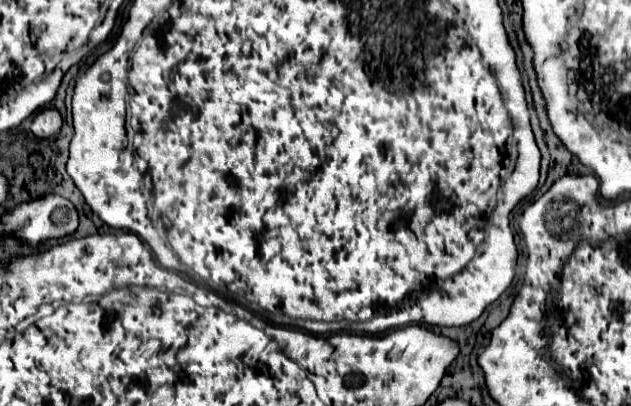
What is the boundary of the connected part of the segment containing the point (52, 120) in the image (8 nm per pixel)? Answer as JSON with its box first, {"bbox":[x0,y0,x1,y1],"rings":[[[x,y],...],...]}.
{"bbox":[31,108,61,138],"rings":[[[47,108],[47,110],[41,110],[33,122],[31,122],[31,132],[39,138],[49,138],[49,136],[55,136],[59,134],[61,130],[61,114],[53,108]]]}

